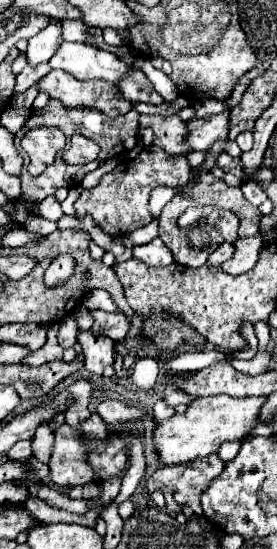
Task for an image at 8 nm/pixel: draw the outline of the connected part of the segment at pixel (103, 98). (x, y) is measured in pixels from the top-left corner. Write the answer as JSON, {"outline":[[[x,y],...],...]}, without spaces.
{"outline":[[[50,71],[42,81],[40,89],[50,97],[62,101],[68,107],[90,107],[102,111],[108,119],[124,115],[132,109],[122,91],[114,83],[106,81],[78,81],[70,73]]]}

